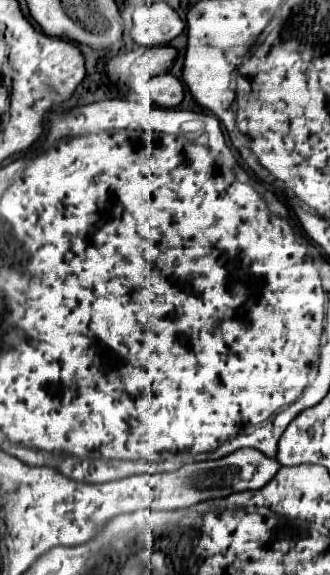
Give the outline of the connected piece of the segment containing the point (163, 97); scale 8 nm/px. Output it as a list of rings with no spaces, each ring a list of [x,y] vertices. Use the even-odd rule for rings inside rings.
[[[173,74],[155,76],[149,82],[149,98],[163,108],[179,106],[183,100],[183,94],[185,94],[183,84]]]

